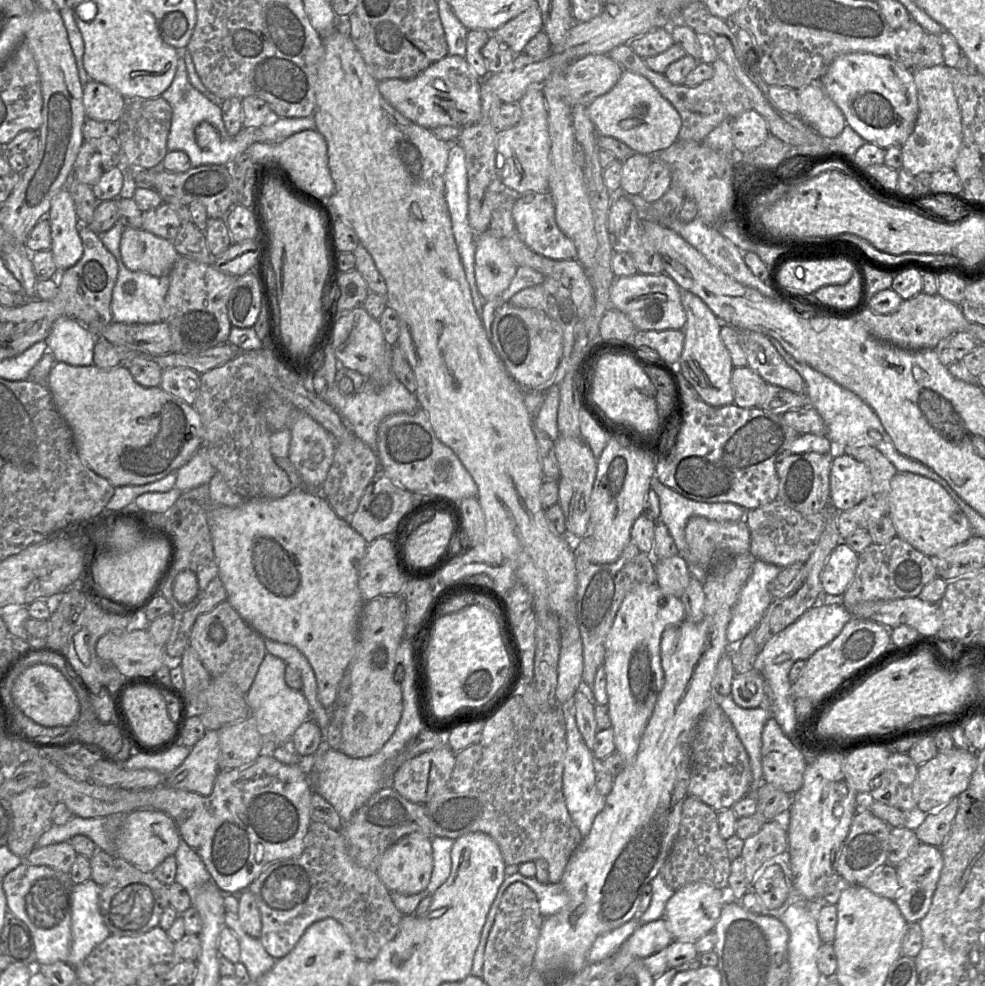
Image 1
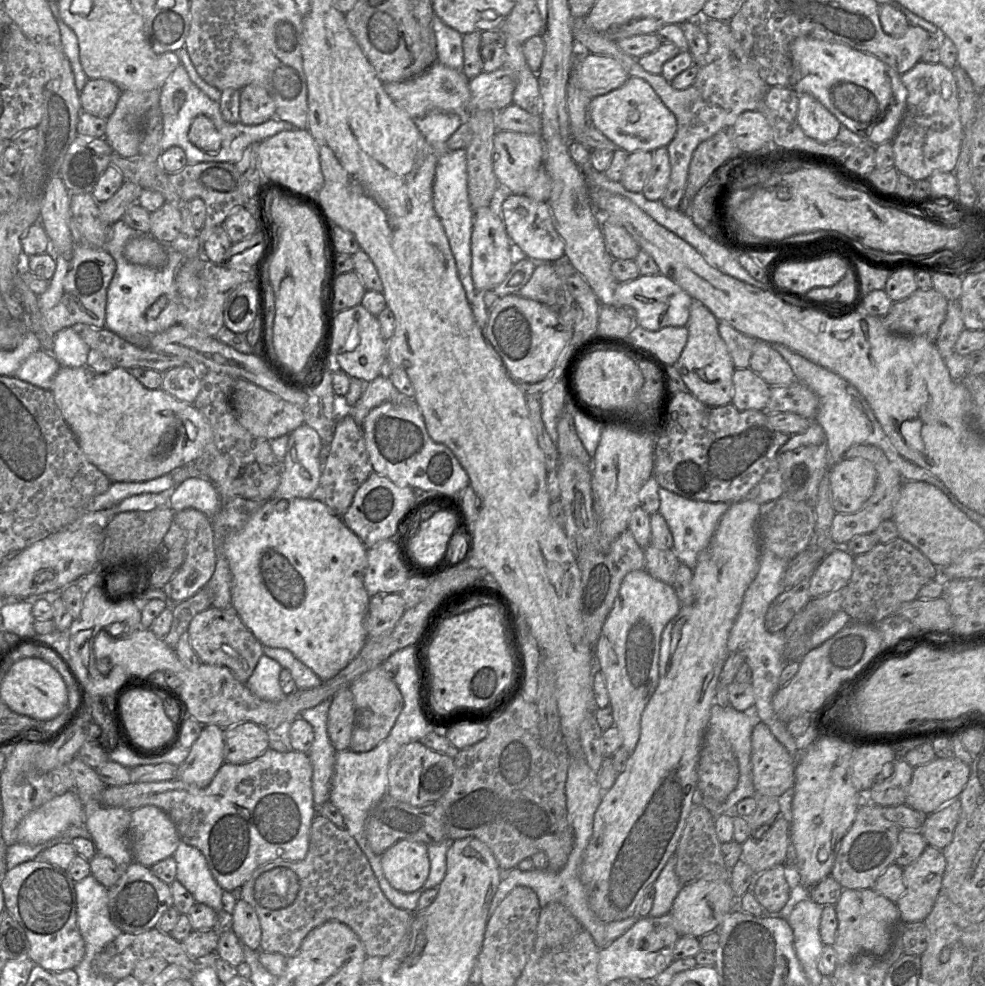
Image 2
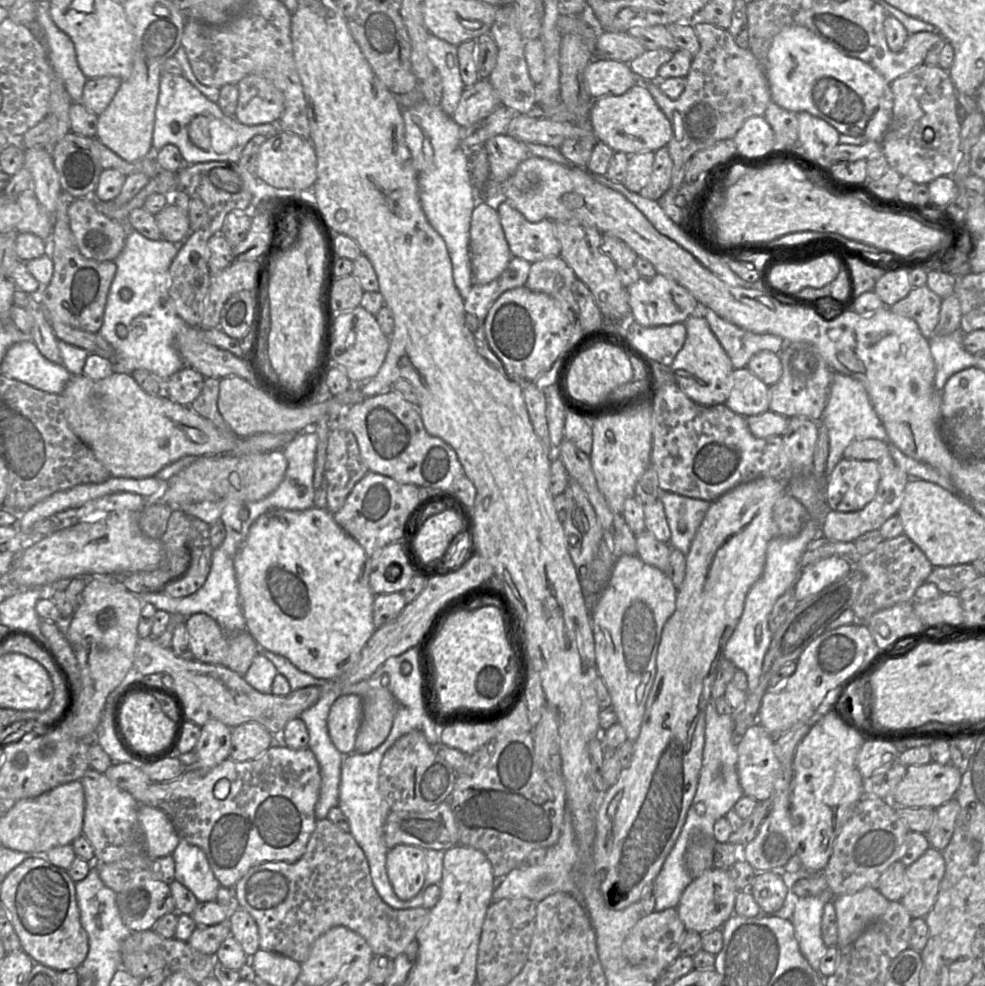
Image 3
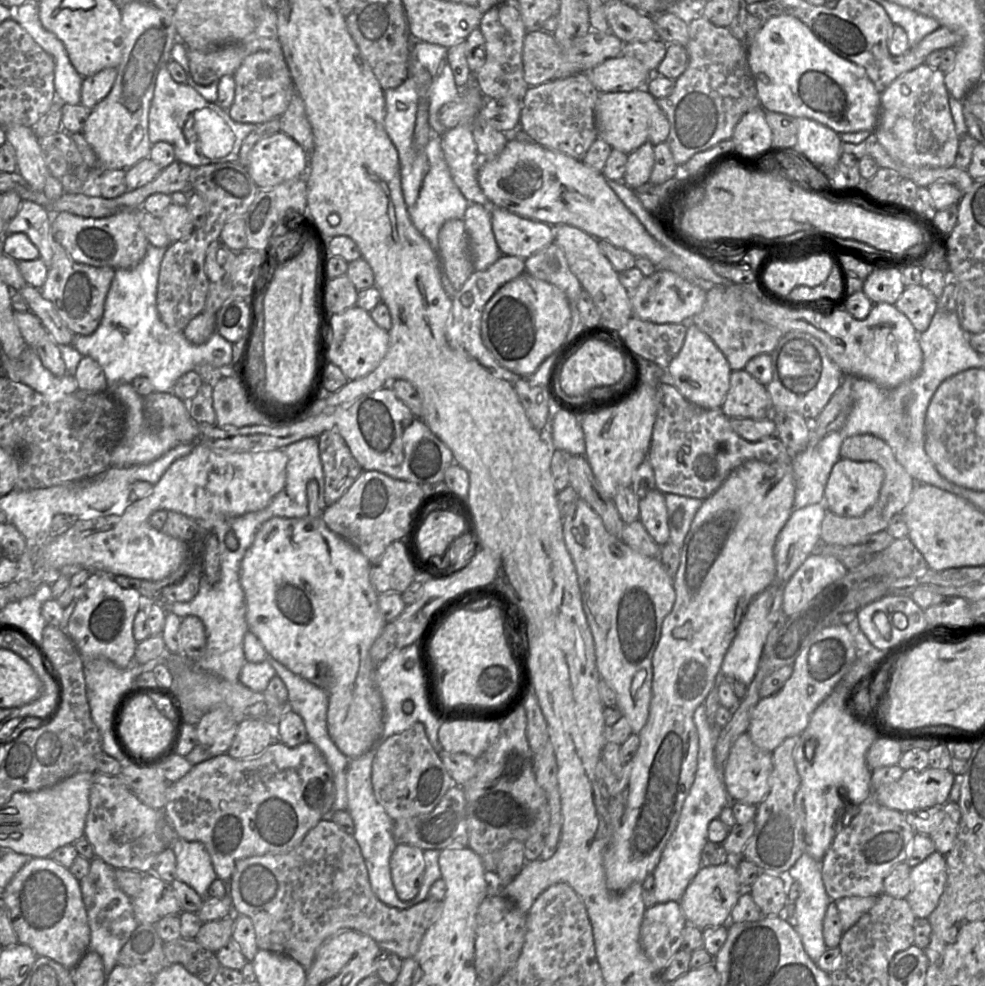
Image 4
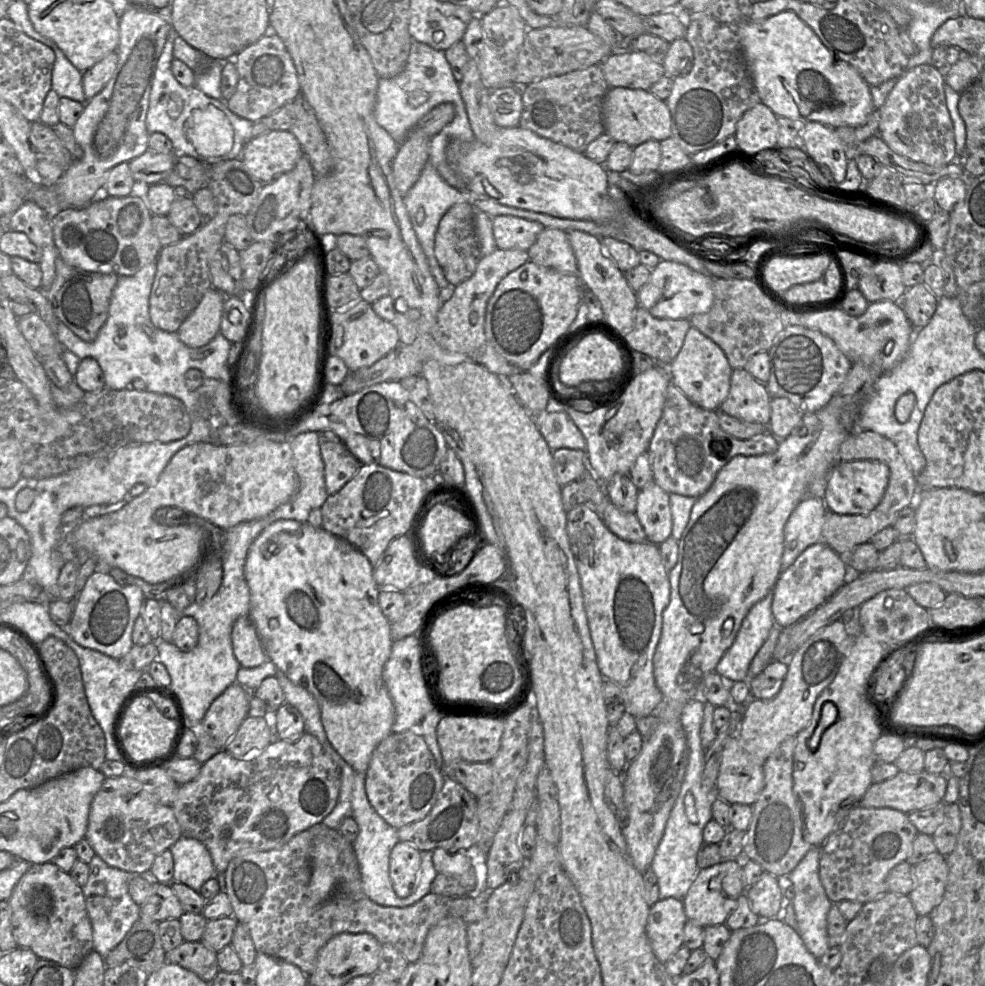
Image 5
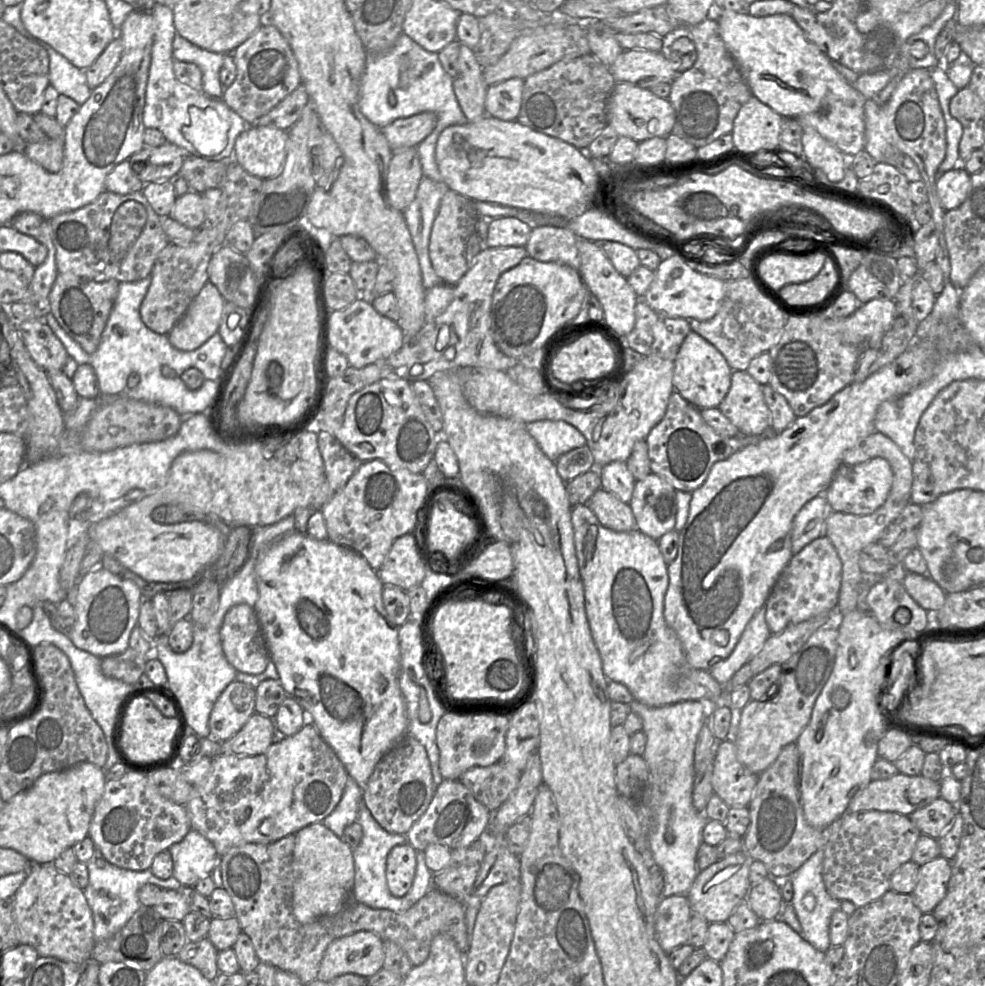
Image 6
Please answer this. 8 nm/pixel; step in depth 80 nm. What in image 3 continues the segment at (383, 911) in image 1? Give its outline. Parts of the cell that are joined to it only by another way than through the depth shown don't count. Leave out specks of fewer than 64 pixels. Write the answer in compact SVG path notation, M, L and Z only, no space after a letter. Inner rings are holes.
M329 819L316 820L303 856L294 863L264 862L250 868L234 886L236 905L245 909L258 926L259 947L285 955L300 964L308 956L314 941L329 929L344 926L361 935L374 955L392 959L404 952L427 922L429 910L422 907L394 909L379 896L372 883L366 856L349 832L344 832Z

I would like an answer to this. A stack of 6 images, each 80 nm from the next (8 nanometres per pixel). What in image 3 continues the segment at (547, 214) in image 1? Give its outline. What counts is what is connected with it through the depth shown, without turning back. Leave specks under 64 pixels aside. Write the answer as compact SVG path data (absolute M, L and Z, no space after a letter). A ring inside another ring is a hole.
M506 200L499 204L497 212L513 256L530 263L560 256L561 245L553 221L530 222Z

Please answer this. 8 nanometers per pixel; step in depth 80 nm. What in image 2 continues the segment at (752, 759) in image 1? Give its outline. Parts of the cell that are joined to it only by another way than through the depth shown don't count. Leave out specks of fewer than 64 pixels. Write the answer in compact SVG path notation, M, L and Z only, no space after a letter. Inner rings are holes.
M713 704L710 712L709 725L719 726L724 732L726 738L729 740L732 749L737 757L739 767L739 779L736 788L729 794L723 802L718 802L712 798L708 798L698 794L698 799L695 803L700 803L706 807L712 815L716 818L723 813L733 812L735 805L746 797L754 796L755 790L752 782L751 774L751 736L754 726L761 722L755 713L754 709L751 711L737 711L730 705L727 707L721 707Z

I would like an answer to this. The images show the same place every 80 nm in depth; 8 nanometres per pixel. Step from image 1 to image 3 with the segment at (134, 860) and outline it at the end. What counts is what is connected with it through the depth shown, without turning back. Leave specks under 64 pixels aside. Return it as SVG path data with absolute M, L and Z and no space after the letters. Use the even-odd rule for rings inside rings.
M140 804L138 821L144 835L149 858L154 860L172 855L180 838L170 817L159 808Z

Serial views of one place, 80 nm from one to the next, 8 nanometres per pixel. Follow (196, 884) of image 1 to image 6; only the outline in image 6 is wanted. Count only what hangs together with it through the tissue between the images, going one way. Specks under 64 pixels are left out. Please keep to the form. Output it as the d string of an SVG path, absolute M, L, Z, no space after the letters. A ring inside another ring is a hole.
M194 829L168 851L173 860L172 877L189 887L209 877L220 857L212 842Z

